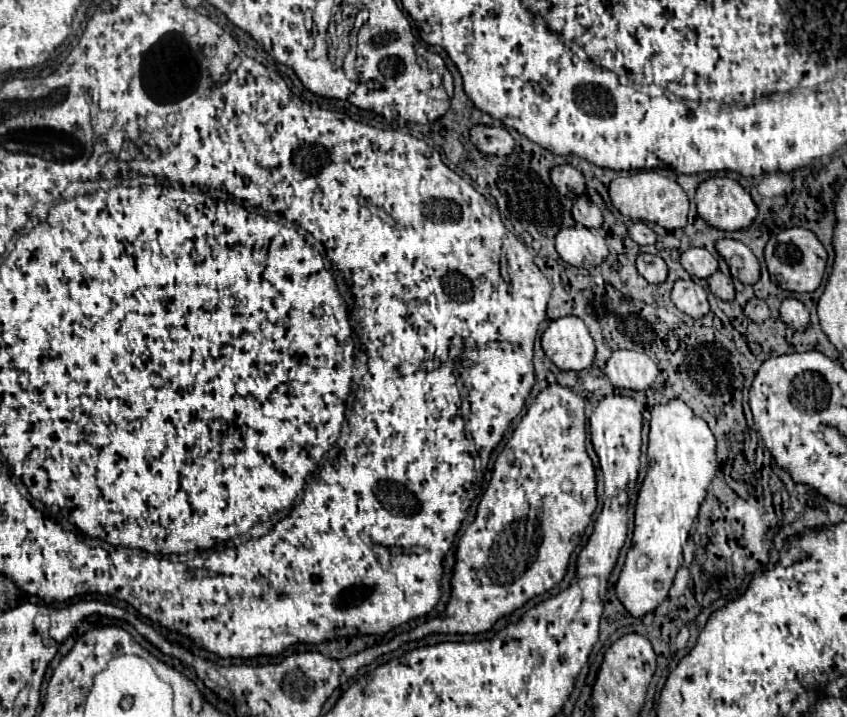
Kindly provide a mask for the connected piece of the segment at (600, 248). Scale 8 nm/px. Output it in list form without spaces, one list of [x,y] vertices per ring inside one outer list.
[[[583,225],[567,227],[557,233],[555,249],[561,259],[575,267],[597,267],[607,257],[605,239]]]

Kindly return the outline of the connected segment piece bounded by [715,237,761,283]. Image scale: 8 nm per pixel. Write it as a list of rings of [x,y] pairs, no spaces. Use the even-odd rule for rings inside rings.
[[[719,239],[717,241],[717,253],[725,259],[725,263],[731,269],[731,275],[739,279],[741,283],[755,283],[759,279],[759,261],[749,251],[749,247],[737,239]]]

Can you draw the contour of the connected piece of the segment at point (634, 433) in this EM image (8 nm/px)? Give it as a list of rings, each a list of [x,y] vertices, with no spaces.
[[[609,395],[589,417],[589,434],[595,453],[599,457],[600,469],[605,479],[607,503],[615,501],[619,493],[627,491],[629,481],[637,481],[639,455],[641,455],[641,409],[633,397]]]

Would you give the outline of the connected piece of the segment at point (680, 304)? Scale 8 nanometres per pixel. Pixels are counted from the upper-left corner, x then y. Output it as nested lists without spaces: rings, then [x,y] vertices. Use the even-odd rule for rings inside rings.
[[[677,279],[671,291],[671,301],[675,303],[675,307],[679,311],[683,311],[685,315],[699,319],[709,311],[709,303],[707,303],[707,291],[693,283],[691,279]]]

